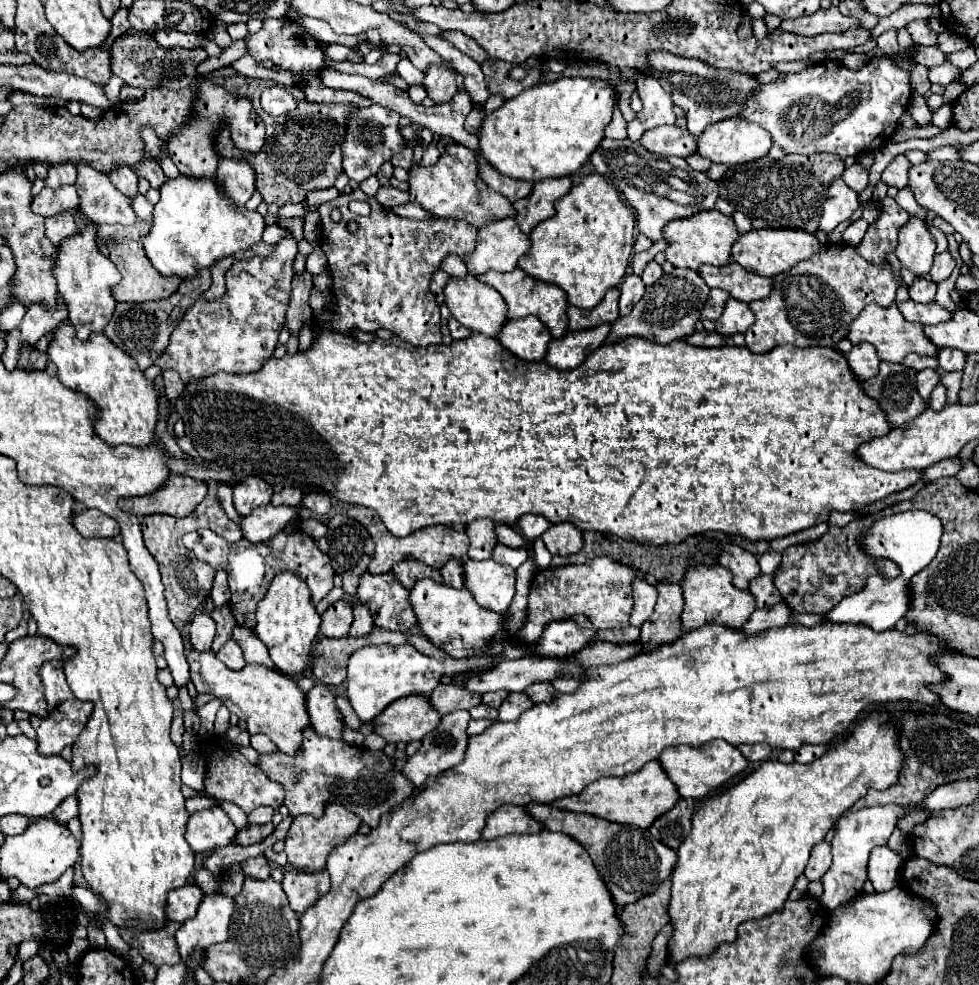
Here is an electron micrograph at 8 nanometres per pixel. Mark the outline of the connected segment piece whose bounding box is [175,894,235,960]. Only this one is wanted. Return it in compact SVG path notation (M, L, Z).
M221 894L205 896L201 906L197 908L197 914L183 922L175 934L183 960L187 960L189 952L195 948L209 948L211 944L227 940L233 908L235 908L233 896Z

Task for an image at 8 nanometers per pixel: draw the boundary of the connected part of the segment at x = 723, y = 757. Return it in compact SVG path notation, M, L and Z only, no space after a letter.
M713 740L705 744L703 748L671 746L663 750L663 754L659 756L659 762L669 774L669 778L675 782L675 786L679 788L681 798L693 798L693 800L713 794L719 786L727 784L733 776L741 774L749 766L745 756L741 756L741 752L725 740Z

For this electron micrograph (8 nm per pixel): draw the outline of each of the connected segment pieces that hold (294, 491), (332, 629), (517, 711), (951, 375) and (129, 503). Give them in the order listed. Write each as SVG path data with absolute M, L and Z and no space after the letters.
M285 486L281 492L277 492L275 496L273 496L273 500L271 500L271 504L291 504L291 506L297 506L299 502L301 502L301 498L303 498L303 492L301 492L301 488L297 488L297 486Z
M347 600L333 602L327 612L321 616L321 634L329 638L343 638L347 636L351 622L353 622L353 606Z
M511 692L509 698L499 706L499 716L497 720L501 722L513 722L521 716L521 712L529 710L533 706L533 702L529 700L529 696L525 692Z
M943 372L941 374L941 384L945 384L947 388L947 400L949 402L957 402L957 394L959 394L959 384L961 384L961 372Z
M175 474L161 490L153 494L121 498L119 508L139 518L149 514L169 514L175 518L185 518L197 508L205 494L207 494L205 482L185 474Z

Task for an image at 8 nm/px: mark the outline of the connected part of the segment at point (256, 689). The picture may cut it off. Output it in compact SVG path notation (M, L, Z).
M189 650L187 660L197 692L221 698L229 712L247 722L247 730L251 734L267 734L283 754L295 756L297 752L301 752L303 732L305 728L309 728L309 712L305 712L305 692L295 684L291 676L285 676L261 664L247 664L245 668L235 672L219 662L213 652Z

